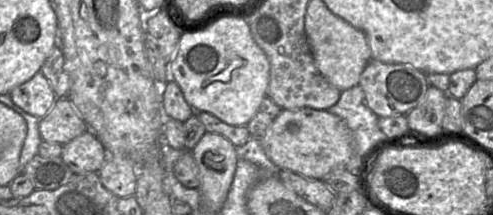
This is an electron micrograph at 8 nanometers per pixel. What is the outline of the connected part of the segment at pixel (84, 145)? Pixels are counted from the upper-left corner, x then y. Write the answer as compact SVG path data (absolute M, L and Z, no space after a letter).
M88 131L64 144L60 156L73 174L98 172L108 157L102 142Z

